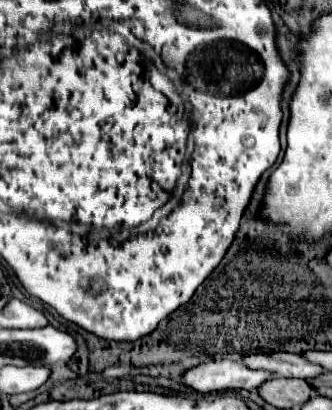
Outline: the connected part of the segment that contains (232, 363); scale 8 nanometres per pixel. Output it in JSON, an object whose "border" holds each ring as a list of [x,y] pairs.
{"border":[[[227,353],[222,358],[209,360],[190,369],[182,381],[184,385],[200,391],[224,391],[224,389],[258,389],[264,381],[276,377],[264,369],[248,369],[242,365],[240,353]]]}

